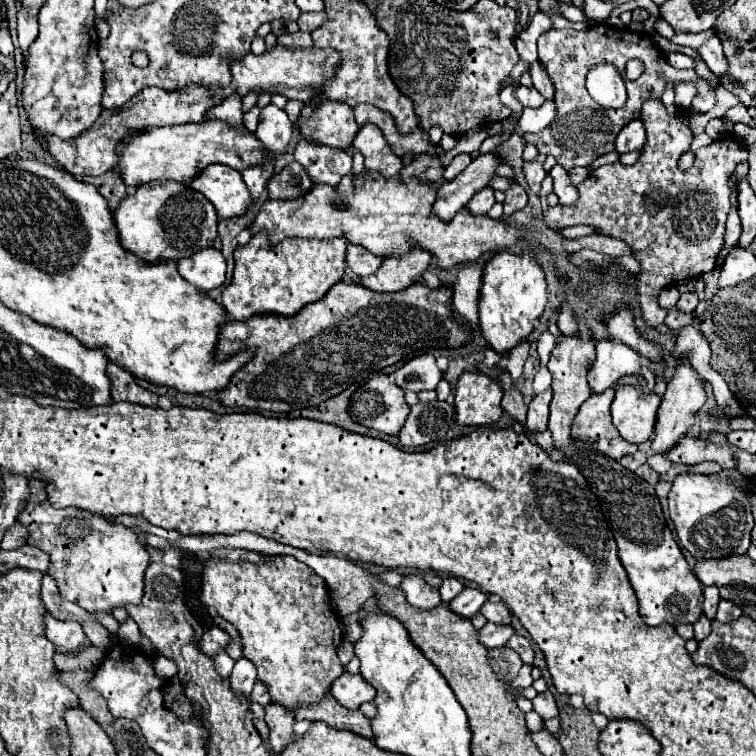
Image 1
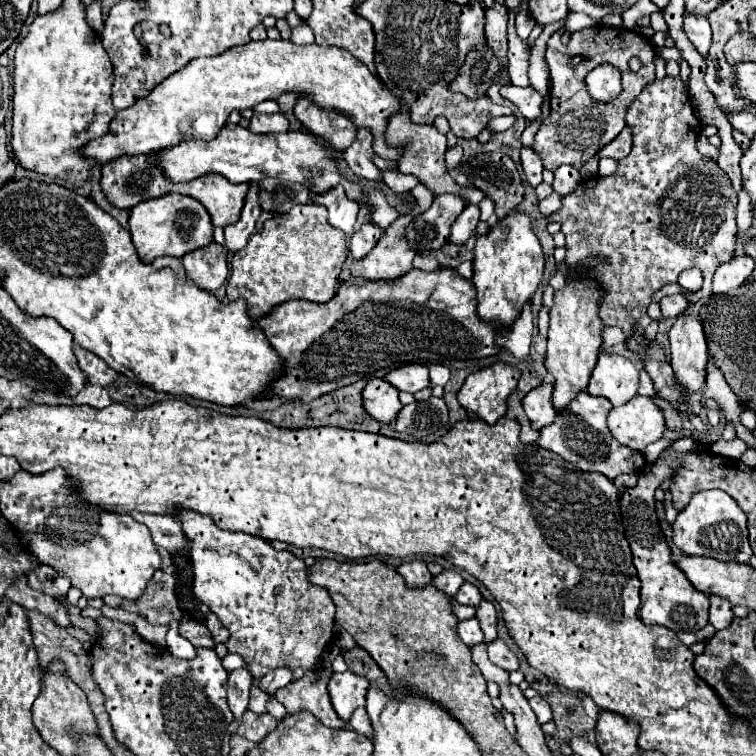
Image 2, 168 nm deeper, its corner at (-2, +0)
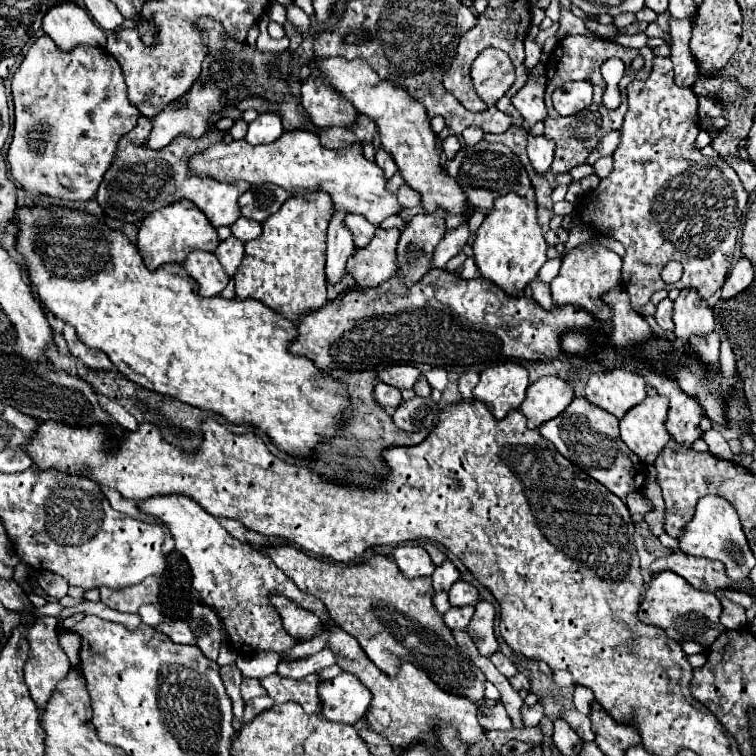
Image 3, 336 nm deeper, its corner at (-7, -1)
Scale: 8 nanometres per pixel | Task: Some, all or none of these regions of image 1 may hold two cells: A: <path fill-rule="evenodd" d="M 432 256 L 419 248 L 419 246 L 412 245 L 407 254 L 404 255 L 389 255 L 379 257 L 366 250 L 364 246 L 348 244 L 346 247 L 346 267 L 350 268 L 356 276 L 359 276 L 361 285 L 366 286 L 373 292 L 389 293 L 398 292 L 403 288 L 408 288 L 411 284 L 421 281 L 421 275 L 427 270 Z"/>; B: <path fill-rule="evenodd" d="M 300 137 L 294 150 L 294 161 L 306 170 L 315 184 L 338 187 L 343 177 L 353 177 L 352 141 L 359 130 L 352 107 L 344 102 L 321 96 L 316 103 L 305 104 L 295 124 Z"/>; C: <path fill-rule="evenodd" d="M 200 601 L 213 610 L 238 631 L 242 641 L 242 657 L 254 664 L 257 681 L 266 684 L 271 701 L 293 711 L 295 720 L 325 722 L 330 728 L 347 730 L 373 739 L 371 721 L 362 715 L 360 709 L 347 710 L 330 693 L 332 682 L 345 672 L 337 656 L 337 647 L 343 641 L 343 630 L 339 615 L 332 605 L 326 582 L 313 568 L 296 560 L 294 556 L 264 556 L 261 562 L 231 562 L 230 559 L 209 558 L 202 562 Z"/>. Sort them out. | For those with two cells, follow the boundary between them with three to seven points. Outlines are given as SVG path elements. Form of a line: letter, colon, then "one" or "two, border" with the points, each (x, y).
A: two, border (383, 257), (379, 266), (372, 273), (361, 278)
B: two, border (300, 136), (302, 135), (317, 144), (349, 150)
C: two, border (328, 691), (319, 702), (300, 704), (293, 711)

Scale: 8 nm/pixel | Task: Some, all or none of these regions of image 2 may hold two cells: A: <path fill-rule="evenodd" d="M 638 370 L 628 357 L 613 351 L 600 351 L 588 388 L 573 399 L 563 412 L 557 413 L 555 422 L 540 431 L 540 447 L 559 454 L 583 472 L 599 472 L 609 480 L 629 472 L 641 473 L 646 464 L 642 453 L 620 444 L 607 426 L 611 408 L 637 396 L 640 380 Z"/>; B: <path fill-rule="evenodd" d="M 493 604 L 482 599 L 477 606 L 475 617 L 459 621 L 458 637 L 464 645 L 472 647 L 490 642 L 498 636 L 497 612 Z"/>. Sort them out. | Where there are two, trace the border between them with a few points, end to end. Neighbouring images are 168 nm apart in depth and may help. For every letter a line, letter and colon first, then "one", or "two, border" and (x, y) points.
A: two, border (585, 392), (603, 396), (613, 406)
B: two, border (475, 616), (479, 622), (485, 642)

